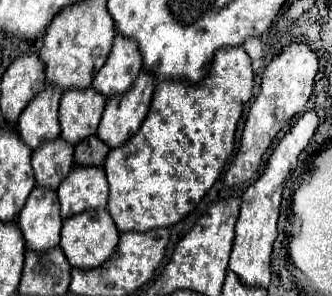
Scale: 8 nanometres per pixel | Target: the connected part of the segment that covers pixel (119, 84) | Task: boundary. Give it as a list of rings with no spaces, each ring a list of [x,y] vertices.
[[[117,34],[107,62],[93,78],[93,88],[97,92],[103,92],[107,98],[123,94],[131,88],[141,68],[143,68],[143,62],[141,62],[139,46],[131,38]]]

